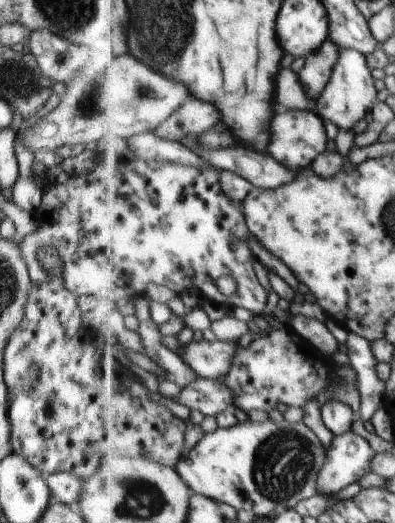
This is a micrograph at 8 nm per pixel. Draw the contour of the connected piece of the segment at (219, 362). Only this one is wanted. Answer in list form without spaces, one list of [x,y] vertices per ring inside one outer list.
[[[177,335],[163,337],[163,342],[167,348],[171,349],[174,356],[179,356],[204,379],[220,379],[232,368],[232,360],[237,343],[227,341],[207,341],[201,339],[199,342],[191,341],[186,345],[181,345]]]

